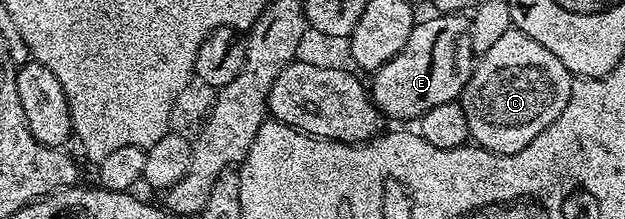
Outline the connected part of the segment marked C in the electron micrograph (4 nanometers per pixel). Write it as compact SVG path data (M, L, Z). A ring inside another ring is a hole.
M512 27L476 60L469 83L465 83L463 88L461 104L469 123L470 140L490 153L521 151L533 143L533 139L537 139L537 135L541 135L541 131L545 131L545 127L549 127L549 123L553 123L561 111L565 111L572 84L573 74L567 70L565 63L561 63L561 59L557 59L557 55L553 55L553 51L545 51L537 39Z

